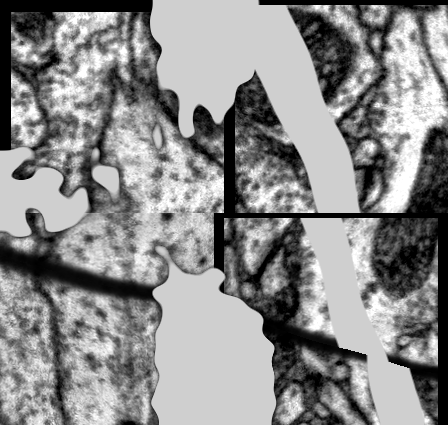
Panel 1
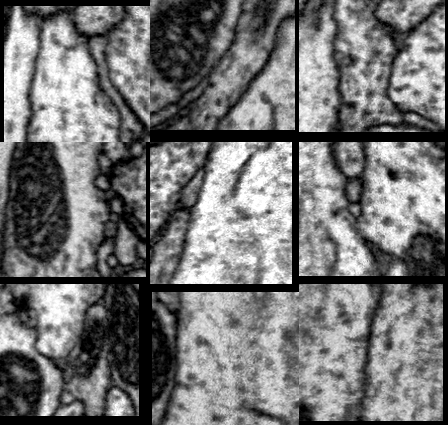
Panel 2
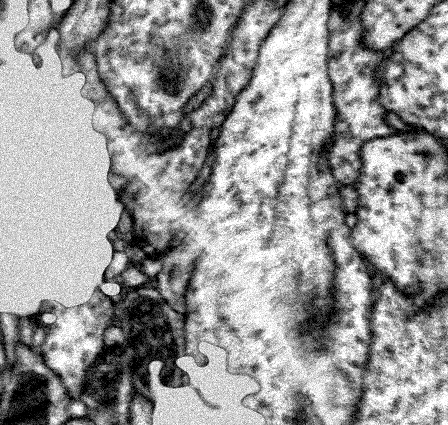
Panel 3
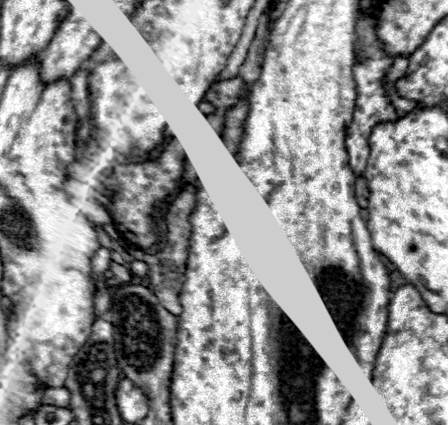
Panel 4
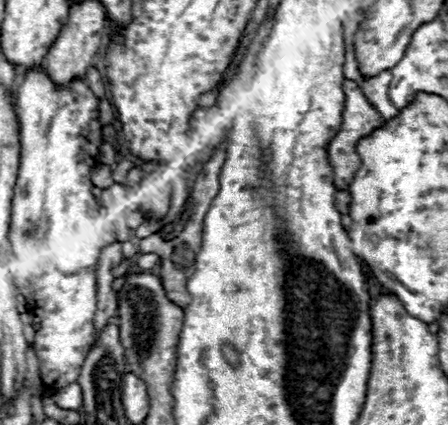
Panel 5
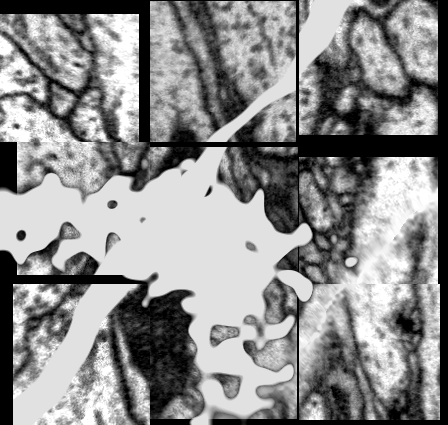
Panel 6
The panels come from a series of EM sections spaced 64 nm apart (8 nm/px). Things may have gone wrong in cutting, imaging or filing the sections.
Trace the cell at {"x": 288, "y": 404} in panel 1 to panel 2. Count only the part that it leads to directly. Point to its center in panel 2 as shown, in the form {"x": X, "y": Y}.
{"x": 119, "y": 409}

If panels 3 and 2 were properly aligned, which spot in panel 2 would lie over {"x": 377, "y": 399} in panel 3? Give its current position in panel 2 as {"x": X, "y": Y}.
{"x": 371, "y": 393}

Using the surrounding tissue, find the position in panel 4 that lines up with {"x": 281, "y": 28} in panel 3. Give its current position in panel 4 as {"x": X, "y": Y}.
{"x": 299, "y": 10}

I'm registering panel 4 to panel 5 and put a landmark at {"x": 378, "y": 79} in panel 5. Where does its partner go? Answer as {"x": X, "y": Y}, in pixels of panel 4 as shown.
{"x": 391, "y": 68}

